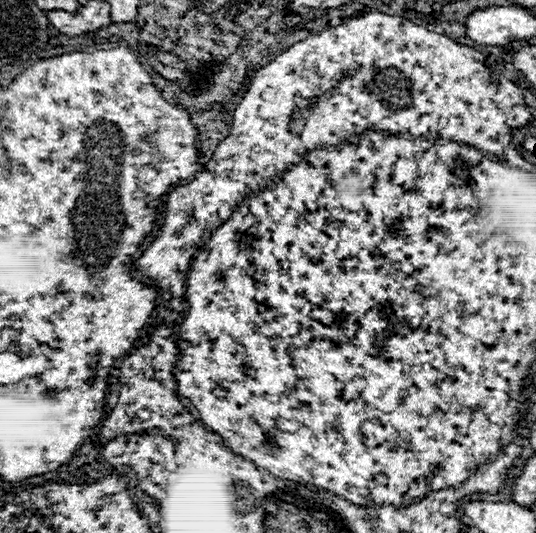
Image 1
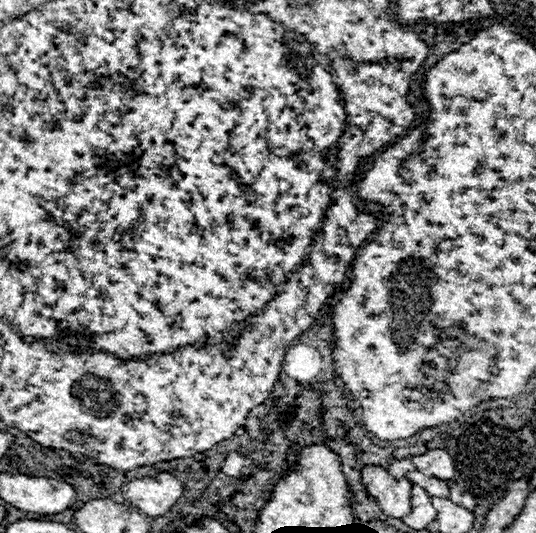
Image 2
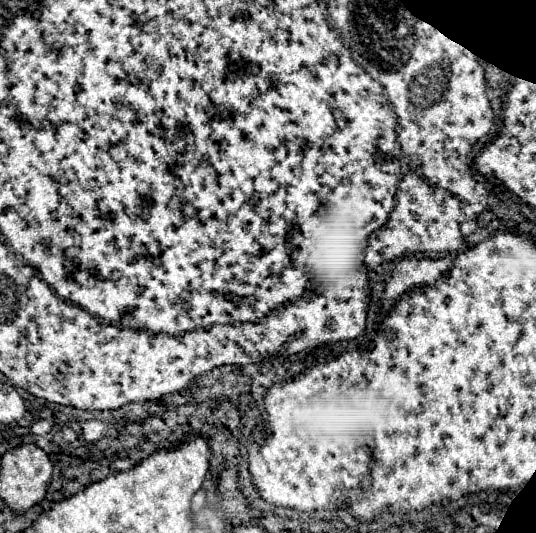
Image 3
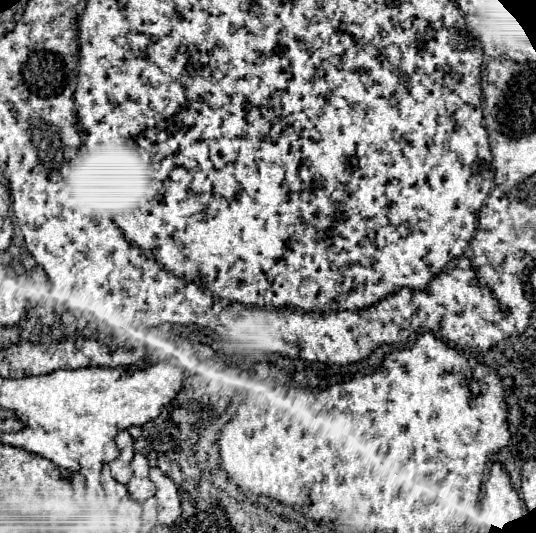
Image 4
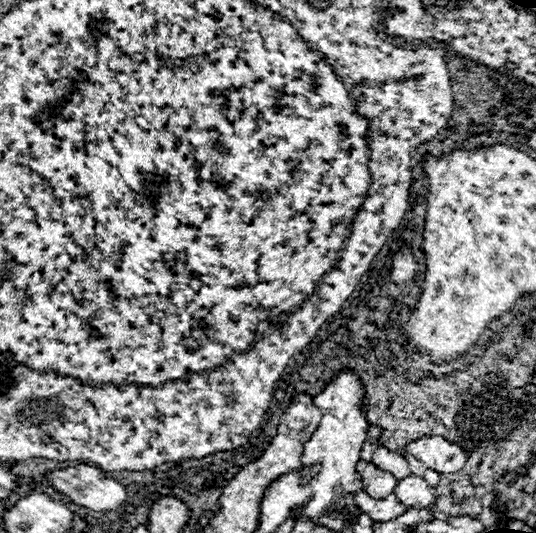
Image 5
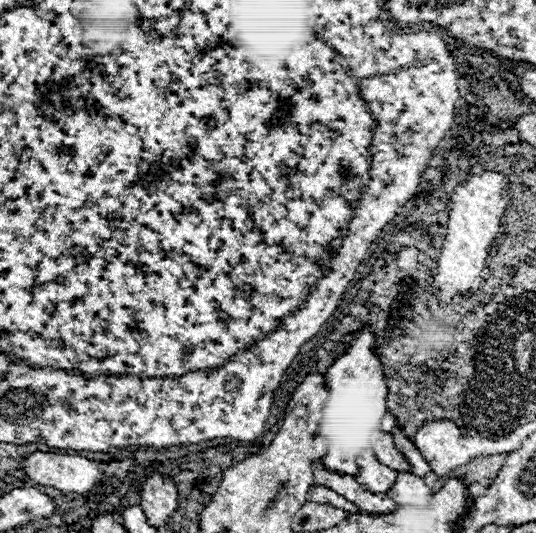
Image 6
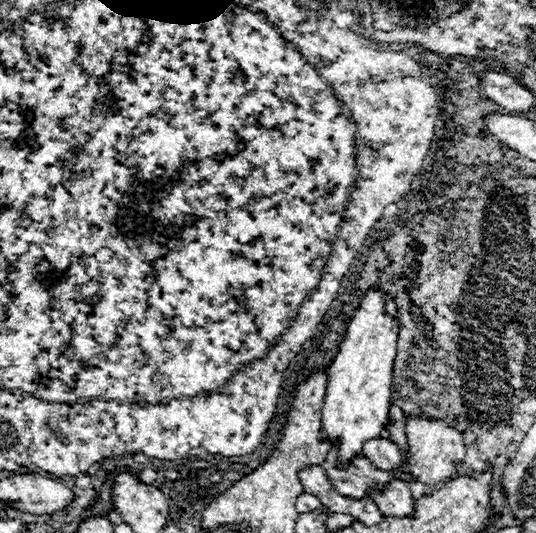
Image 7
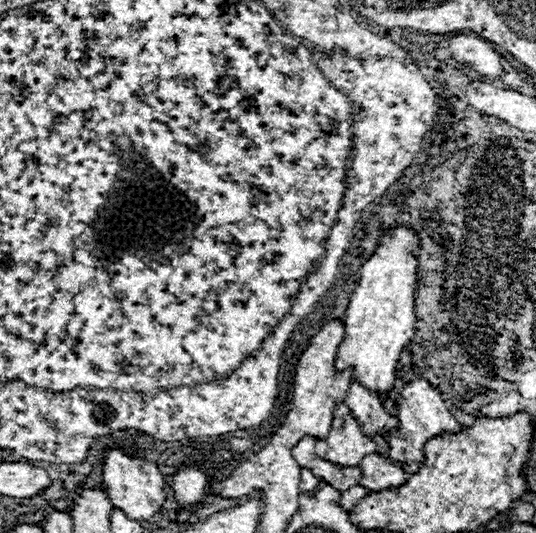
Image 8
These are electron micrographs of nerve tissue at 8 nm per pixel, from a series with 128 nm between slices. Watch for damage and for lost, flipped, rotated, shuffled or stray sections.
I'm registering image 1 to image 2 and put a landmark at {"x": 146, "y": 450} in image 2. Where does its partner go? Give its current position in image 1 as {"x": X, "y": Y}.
{"x": 358, "y": 35}

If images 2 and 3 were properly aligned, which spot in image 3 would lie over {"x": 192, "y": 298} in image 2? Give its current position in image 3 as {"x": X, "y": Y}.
{"x": 150, "y": 280}

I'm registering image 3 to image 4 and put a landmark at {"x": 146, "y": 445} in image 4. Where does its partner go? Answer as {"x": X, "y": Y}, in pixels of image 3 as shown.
{"x": 231, "y": 502}

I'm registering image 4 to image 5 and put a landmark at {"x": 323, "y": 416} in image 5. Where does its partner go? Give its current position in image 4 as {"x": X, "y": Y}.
{"x": 167, "y": 383}

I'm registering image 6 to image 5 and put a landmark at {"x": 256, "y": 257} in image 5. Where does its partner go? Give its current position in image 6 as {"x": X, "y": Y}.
{"x": 251, "y": 253}

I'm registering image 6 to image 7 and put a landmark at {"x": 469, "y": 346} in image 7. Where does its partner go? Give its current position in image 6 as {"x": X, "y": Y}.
{"x": 482, "y": 333}

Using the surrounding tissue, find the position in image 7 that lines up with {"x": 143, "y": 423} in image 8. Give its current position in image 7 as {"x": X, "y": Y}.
{"x": 144, "y": 434}

